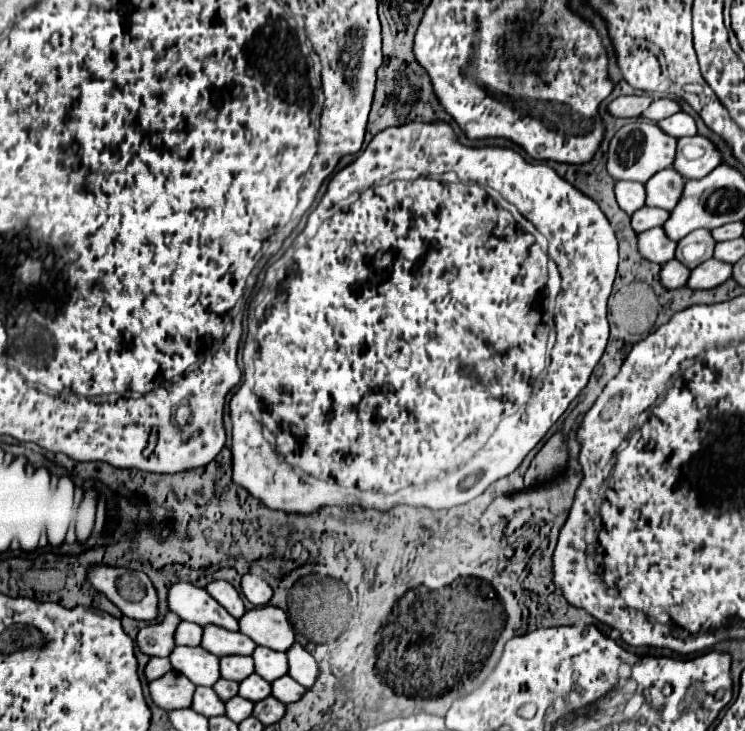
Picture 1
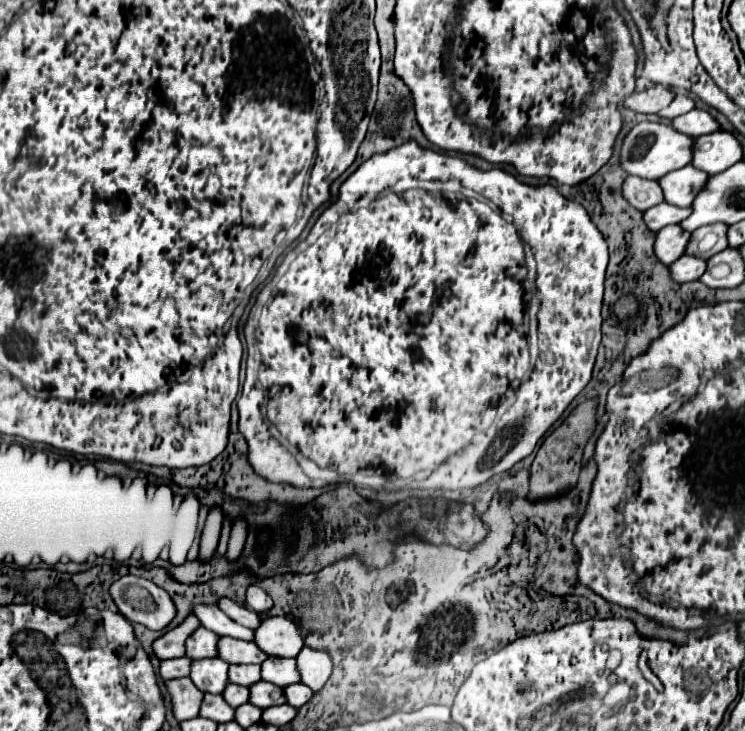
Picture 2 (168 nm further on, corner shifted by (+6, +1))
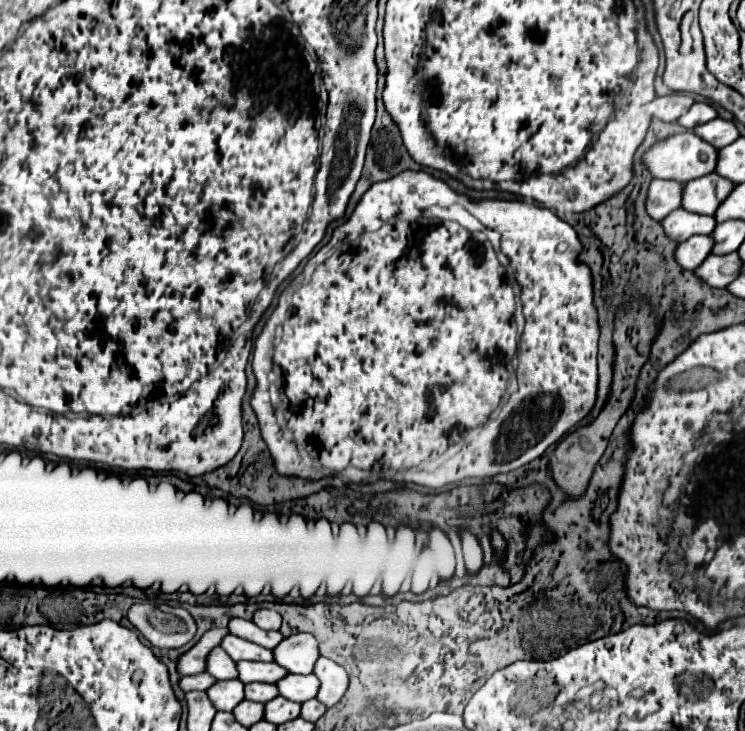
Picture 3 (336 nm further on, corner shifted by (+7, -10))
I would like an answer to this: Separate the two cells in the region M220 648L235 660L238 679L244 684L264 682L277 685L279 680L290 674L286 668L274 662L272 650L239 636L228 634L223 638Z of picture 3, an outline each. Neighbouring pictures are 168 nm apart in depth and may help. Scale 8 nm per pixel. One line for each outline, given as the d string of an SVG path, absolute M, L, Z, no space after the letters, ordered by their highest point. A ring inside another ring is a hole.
M233 634L223 638L220 648L223 648L235 663L239 661L274 662L272 650Z
M239 661L236 663L239 680L244 684L264 682L277 685L279 680L290 674L286 668L275 662Z

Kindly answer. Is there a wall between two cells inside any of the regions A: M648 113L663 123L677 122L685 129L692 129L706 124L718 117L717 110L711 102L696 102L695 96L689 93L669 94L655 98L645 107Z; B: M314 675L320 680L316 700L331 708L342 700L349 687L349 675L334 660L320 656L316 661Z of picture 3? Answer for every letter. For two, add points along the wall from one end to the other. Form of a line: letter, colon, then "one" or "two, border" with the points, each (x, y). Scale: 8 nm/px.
A: two, border (695, 100), (686, 111), (675, 121)
B: one

